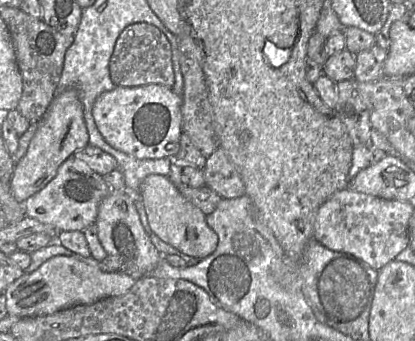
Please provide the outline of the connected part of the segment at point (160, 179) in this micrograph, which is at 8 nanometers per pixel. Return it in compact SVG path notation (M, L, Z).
M152 174L147 176L140 184L139 186L139 198L144 206L145 209L145 213L146 213L146 217L147 217L147 221L148 221L148 225L150 227L150 230L163 242L169 244L170 246L174 247L175 249L177 249L180 252L180 258L182 254L184 255L188 255L194 258L197 258L199 260L204 259L205 257L207 257L208 255L210 255L211 253L214 252L214 250L217 247L217 243L218 243L218 236L217 234L207 225L206 223L206 215L196 206L194 206L191 202L189 202L188 200L186 200L177 190L177 188L175 187L175 185L170 181L170 179L167 176L162 176L162 175L158 175L158 174Z

